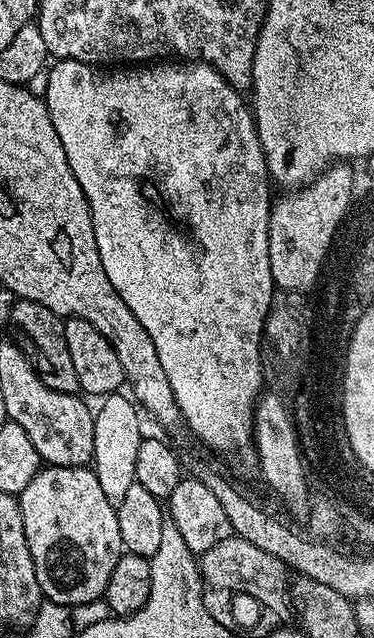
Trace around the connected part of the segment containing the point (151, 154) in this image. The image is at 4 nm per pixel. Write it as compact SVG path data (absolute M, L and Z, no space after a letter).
M72 58L56 61L47 70L49 84L45 101L53 128L61 136L69 168L81 184L87 203L91 209L91 219L95 225L97 252L109 276L109 284L129 304L133 316L141 320L141 328L149 332L157 349L157 358L165 371L169 386L173 388L180 417L187 422L190 430L211 450L219 454L228 454L239 466L256 465L255 457L255 404L264 389L263 381L263 325L267 322L267 313L271 299L277 289L269 268L269 220L271 219L272 187L269 185L267 161L255 133L255 120L252 111L243 103L238 89L223 79L211 65L198 60L163 60L158 64L135 64L130 68L111 68L108 74L96 68L90 62L78 62Z

